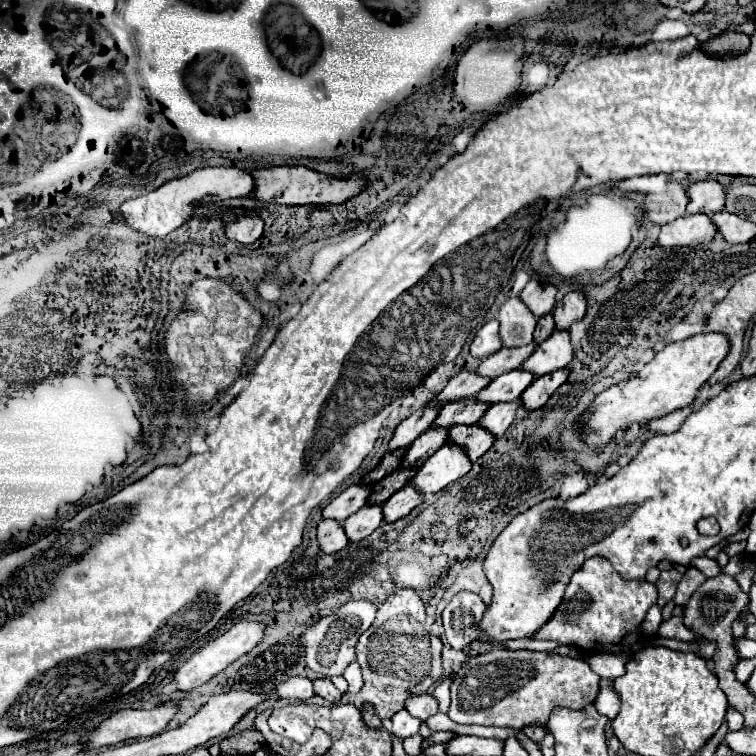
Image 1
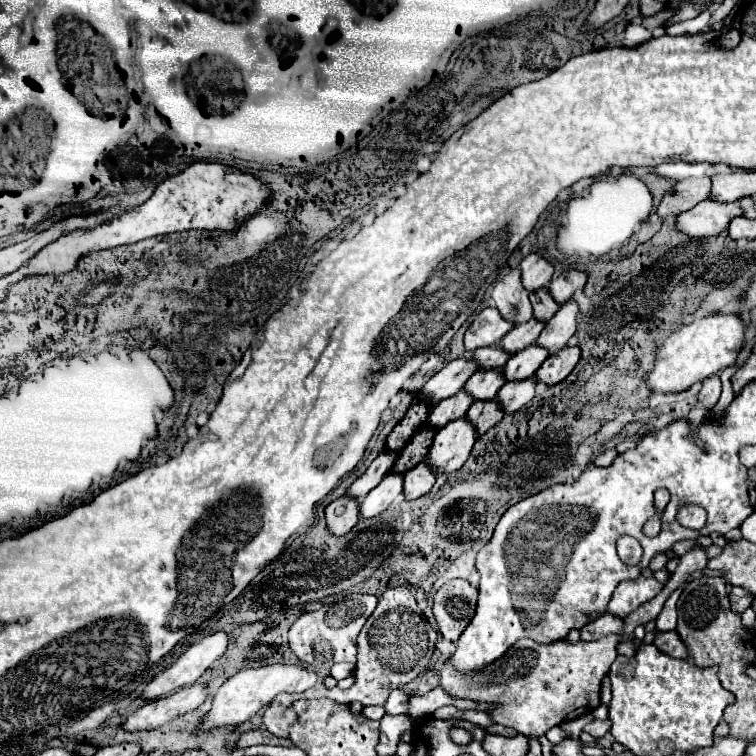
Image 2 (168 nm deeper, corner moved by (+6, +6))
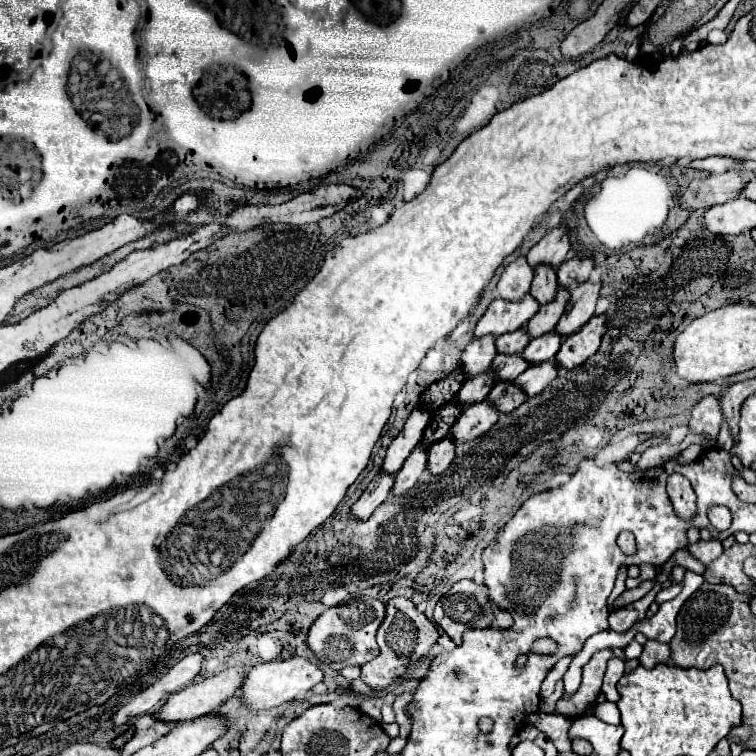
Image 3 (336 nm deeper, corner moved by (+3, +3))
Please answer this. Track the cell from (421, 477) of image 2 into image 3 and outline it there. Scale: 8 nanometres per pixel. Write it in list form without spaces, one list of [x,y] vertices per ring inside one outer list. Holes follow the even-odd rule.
[[[445,438],[437,444],[433,444],[429,448],[429,460],[427,460],[429,474],[433,474],[433,476],[443,474],[451,466],[453,458],[455,458],[455,444],[451,442],[451,438]]]

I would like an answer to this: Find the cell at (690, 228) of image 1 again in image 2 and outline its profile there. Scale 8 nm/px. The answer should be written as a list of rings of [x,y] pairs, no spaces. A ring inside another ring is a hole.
[[[706,199],[694,209],[678,215],[678,229],[690,237],[712,237],[728,229],[734,217],[744,215],[738,203],[718,203]]]

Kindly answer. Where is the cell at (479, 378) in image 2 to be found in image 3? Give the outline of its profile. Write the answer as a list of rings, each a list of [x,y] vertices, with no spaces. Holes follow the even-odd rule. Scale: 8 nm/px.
[[[497,354],[491,364],[491,372],[495,374],[495,378],[505,380],[505,382],[513,382],[527,368],[529,368],[529,364],[521,358],[521,354],[515,354],[515,356]]]

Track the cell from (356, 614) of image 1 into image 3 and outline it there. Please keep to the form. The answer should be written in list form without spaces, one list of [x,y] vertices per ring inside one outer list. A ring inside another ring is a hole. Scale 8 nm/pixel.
[[[359,598],[353,604],[341,604],[327,608],[309,628],[305,644],[317,656],[317,660],[333,670],[341,670],[343,666],[363,666],[371,658],[377,656],[375,632],[385,618],[383,602],[375,598]]]

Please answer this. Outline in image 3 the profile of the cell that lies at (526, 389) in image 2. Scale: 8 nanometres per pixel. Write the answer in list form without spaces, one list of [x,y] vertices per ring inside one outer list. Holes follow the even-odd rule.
[[[547,360],[545,364],[539,366],[529,366],[521,376],[517,376],[515,384],[531,398],[541,394],[555,378],[557,378],[557,366],[553,360]]]

